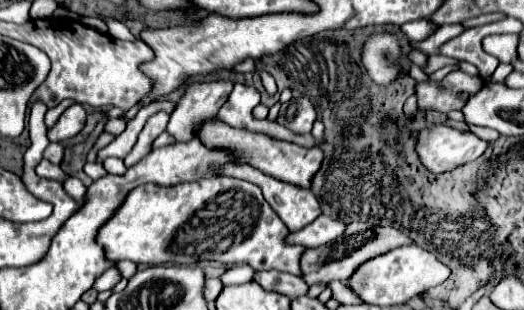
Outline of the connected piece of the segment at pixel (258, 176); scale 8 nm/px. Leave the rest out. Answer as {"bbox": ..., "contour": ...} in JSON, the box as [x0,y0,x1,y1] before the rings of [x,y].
{"bbox":[223,166,321,232],"contour":[[[229,166],[223,170],[223,176],[233,176],[257,184],[269,206],[277,212],[277,216],[291,232],[305,228],[321,214],[319,202],[309,190],[279,182],[253,166]]]}

